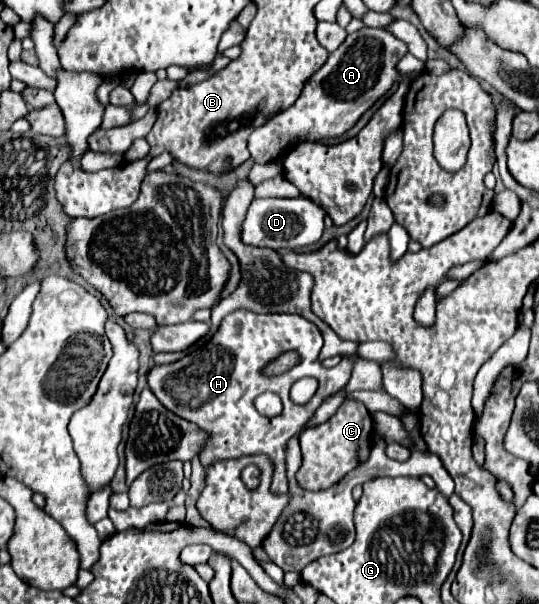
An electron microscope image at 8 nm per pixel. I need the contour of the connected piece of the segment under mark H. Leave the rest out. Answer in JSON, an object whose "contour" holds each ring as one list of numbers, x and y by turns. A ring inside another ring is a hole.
{"contour":[[237,310,223,318,213,338,215,344,193,350,173,364,155,364,147,374,147,384,167,410,197,424,211,436,207,448,199,456,203,466,209,466,215,460,267,454,275,464,271,492,285,494,289,490,289,480,285,476,285,450,289,438,299,436,321,402,349,382,353,360,343,358,335,368,325,368,319,362,319,350,323,346,319,328,293,314,255,314,249,310],[289,350,295,350,301,362,293,366,293,370,285,372,285,378,267,378,263,368],[305,376,319,380,319,388,307,404,295,404,289,398,289,390,293,382],[267,390,277,392,283,400,283,412,275,418,261,418,253,406,253,400]]}

